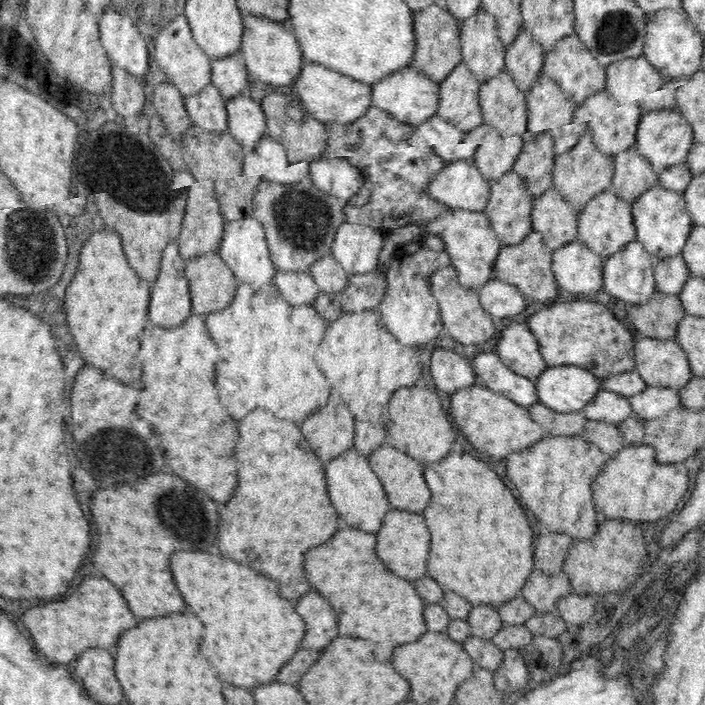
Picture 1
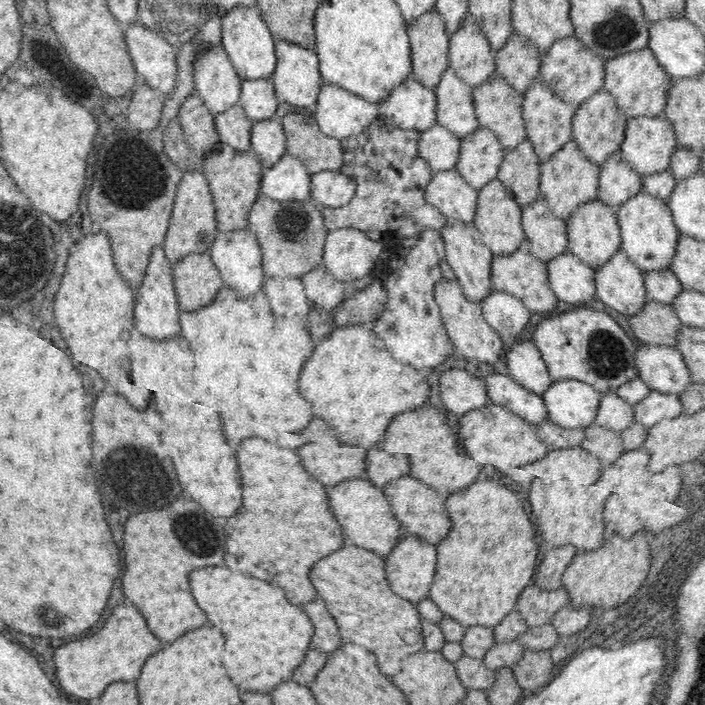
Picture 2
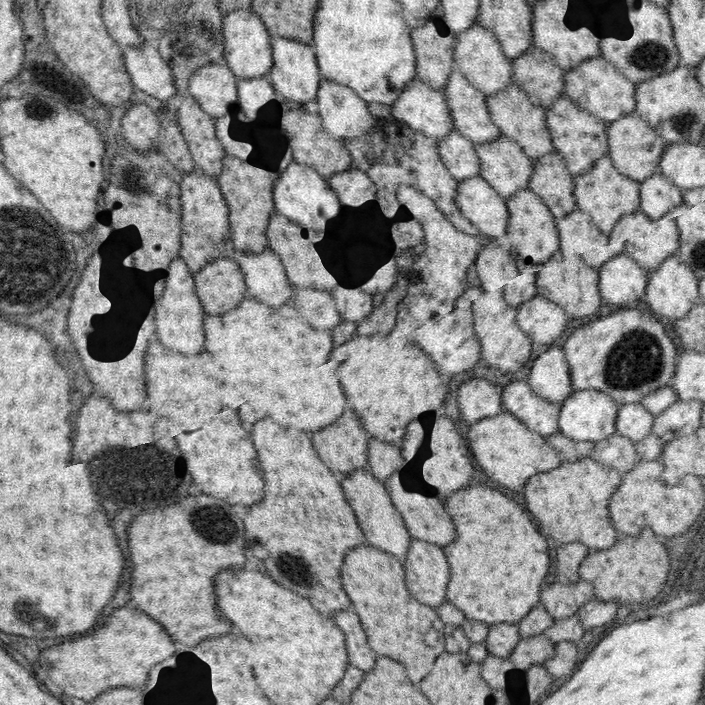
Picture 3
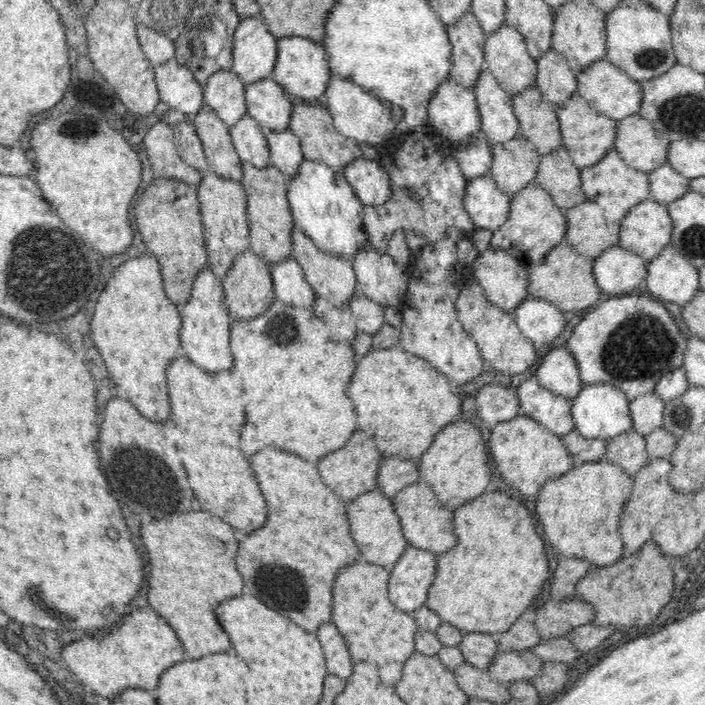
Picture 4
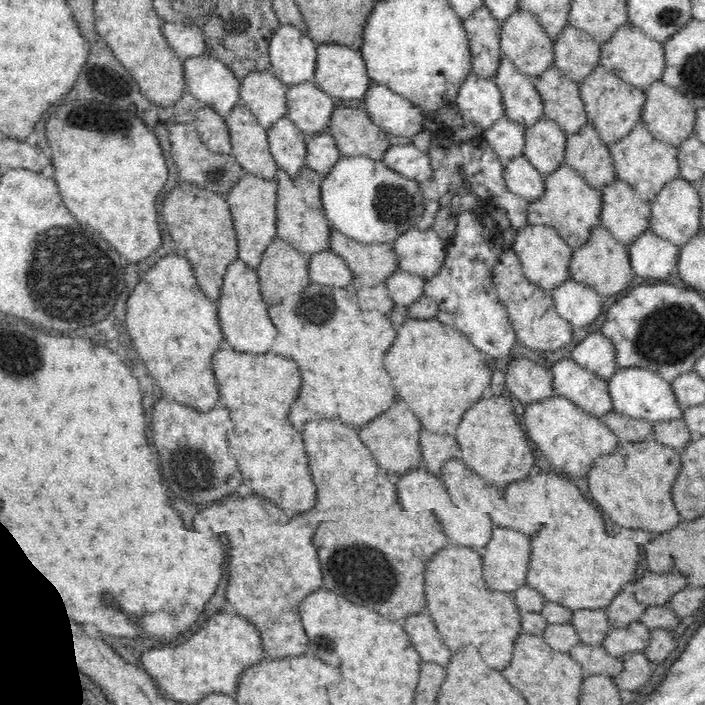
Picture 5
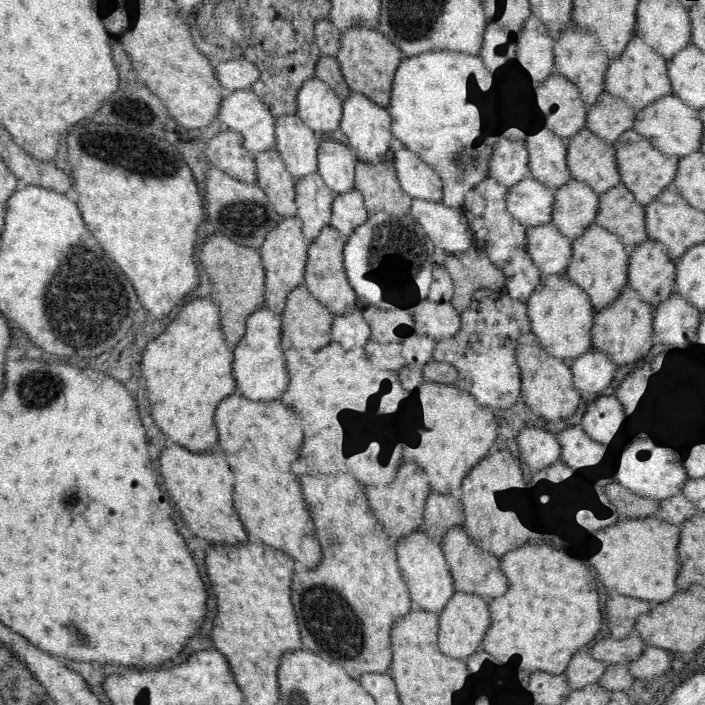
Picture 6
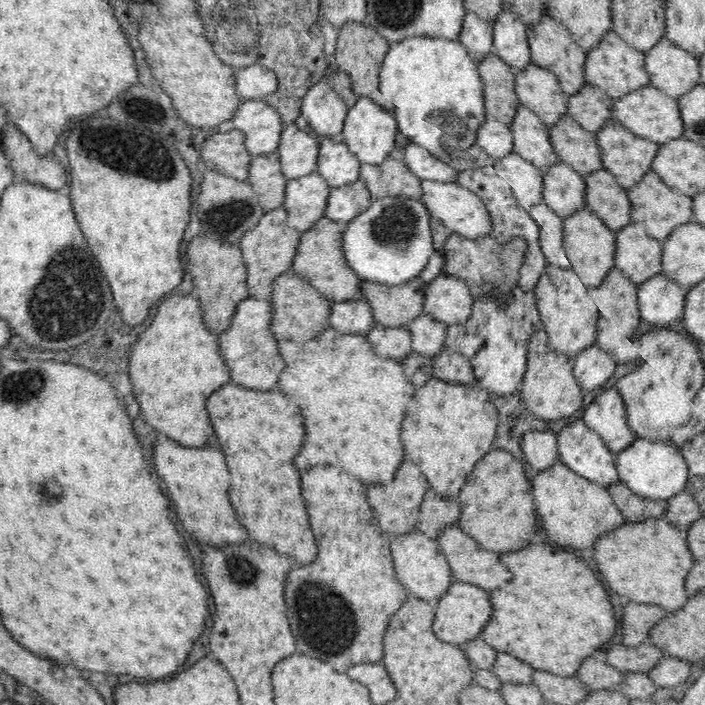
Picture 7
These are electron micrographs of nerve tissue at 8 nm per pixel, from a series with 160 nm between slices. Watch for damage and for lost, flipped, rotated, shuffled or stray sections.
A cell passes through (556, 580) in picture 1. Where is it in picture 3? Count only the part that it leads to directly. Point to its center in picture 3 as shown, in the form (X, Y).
(558, 600)

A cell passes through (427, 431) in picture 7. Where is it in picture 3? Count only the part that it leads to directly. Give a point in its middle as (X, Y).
(390, 385)

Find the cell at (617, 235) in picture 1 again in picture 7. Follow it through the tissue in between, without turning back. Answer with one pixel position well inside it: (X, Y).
(691, 254)

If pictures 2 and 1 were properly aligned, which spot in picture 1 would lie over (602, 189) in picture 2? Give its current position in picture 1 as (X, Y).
(628, 188)

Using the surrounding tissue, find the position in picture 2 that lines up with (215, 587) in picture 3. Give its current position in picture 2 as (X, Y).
(206, 591)

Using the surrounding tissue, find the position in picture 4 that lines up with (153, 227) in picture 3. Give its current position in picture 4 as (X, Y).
(167, 231)

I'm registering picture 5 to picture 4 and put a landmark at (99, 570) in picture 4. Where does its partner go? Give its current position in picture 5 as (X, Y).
(165, 568)

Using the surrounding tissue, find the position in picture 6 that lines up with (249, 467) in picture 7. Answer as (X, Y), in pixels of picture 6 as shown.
(264, 484)

